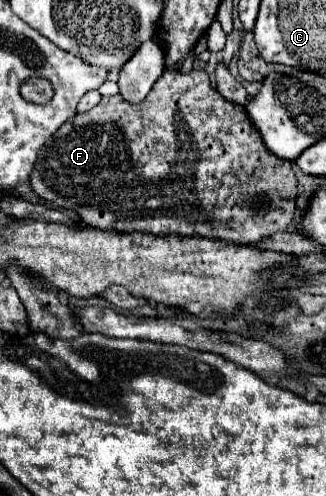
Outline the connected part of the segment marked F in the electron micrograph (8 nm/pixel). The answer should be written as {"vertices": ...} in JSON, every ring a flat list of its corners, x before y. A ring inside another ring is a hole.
{"vertices":[[165,69,163,75,153,85,151,93,141,103,129,105,119,95,113,95,113,97,103,97,101,103,93,111,75,115,73,119,63,123,45,141,45,145,39,149,33,173,29,177,29,185,31,185,31,189,35,191,37,197,55,203,61,209,75,211,83,219,83,223,87,223,91,227,97,227,97,229,143,231,143,233,153,233,153,235,177,233,177,235,185,235,185,237,193,235,193,233,201,233,201,237,225,239,225,241,233,241,233,243,239,243,239,245,249,245,249,243,253,245,261,239,271,237,277,231,285,231,293,221,295,201,297,201,297,179,295,179,291,163,281,161,279,157,273,157,273,153,267,151,259,131,255,129,255,125,249,119,245,107,223,99,219,95,219,91,211,87,209,75,203,69,197,69,197,71,191,71,191,73,179,73,175,69],[157,143,163,143,163,153,157,151]]}

